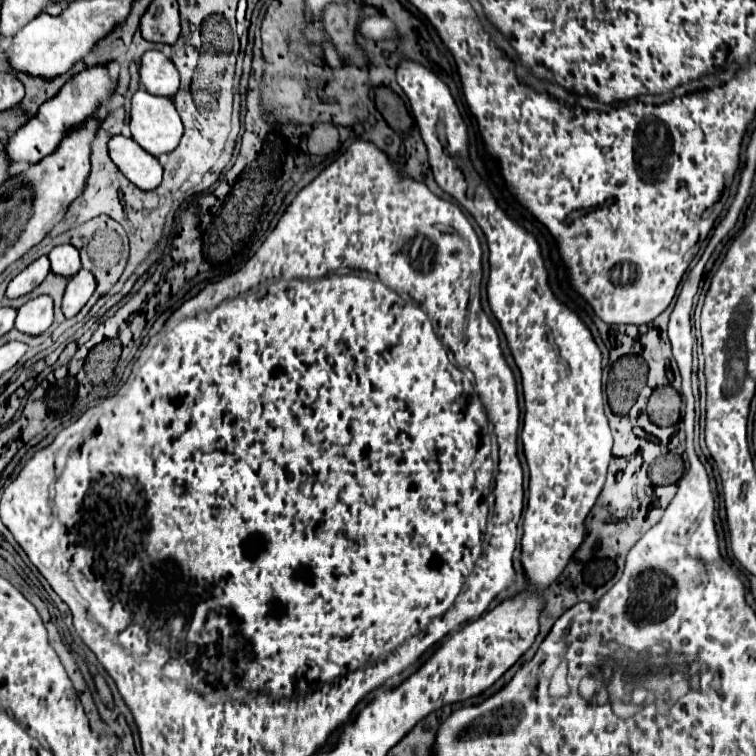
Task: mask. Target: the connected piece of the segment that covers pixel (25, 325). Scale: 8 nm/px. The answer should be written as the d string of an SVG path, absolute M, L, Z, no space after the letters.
M40 295L40 297L26 301L18 309L16 329L22 331L22 333L28 333L28 335L40 335L52 325L52 321L54 321L52 297Z

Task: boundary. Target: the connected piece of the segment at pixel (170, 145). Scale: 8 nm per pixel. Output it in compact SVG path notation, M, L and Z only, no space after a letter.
M140 87L132 97L130 131L136 143L158 157L176 149L184 129L172 99L150 95Z

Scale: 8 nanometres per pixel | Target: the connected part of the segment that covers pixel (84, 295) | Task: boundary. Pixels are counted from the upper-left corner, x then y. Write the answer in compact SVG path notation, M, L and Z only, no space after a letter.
M80 269L76 275L72 275L68 279L66 293L62 299L62 313L66 317L74 317L86 305L86 301L94 293L94 289L96 289L94 275L86 269Z

